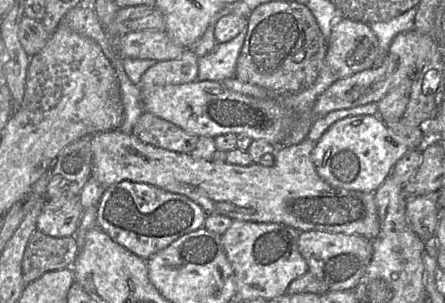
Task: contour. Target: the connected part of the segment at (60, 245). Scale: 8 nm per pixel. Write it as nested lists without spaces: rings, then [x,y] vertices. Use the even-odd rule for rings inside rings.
[[[36,230],[26,246],[22,260],[25,286],[50,271],[72,269],[78,254],[74,236],[51,237]]]

